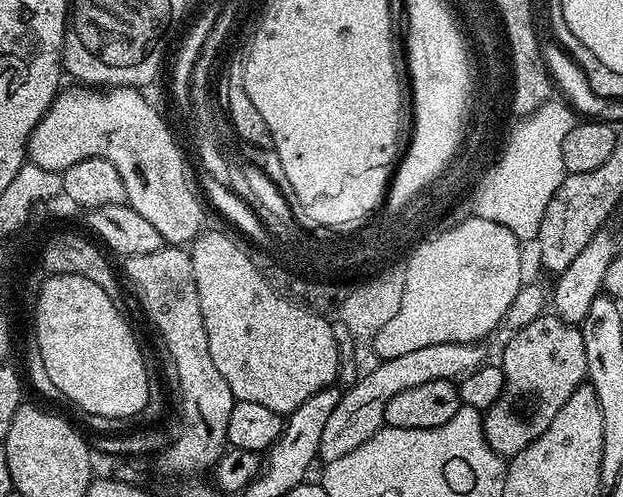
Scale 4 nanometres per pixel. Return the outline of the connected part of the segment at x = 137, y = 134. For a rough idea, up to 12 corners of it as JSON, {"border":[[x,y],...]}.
{"border":[[135,93],[55,94],[29,161],[62,174],[103,157],[126,204],[183,247],[204,232],[197,193]]}

